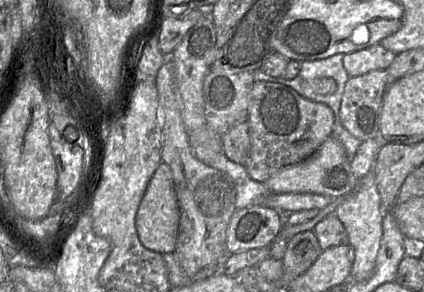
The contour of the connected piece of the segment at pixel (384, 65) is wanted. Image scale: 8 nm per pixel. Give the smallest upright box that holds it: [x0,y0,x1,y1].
[343,44,396,77]

